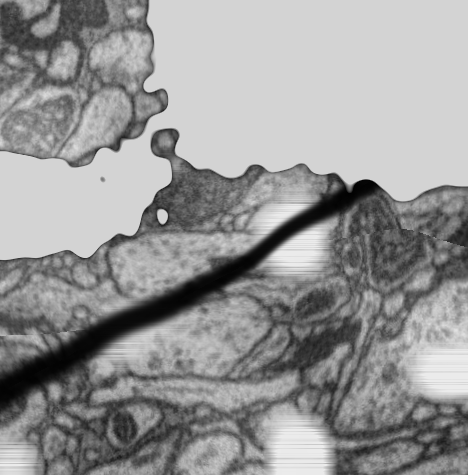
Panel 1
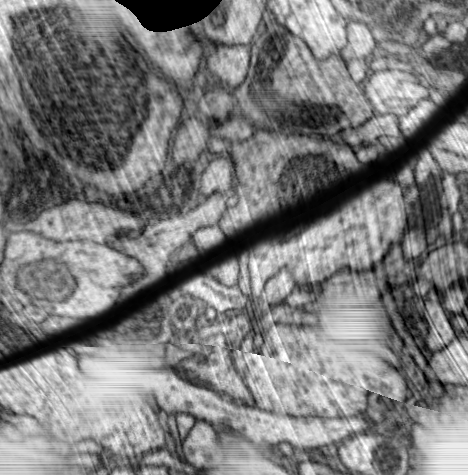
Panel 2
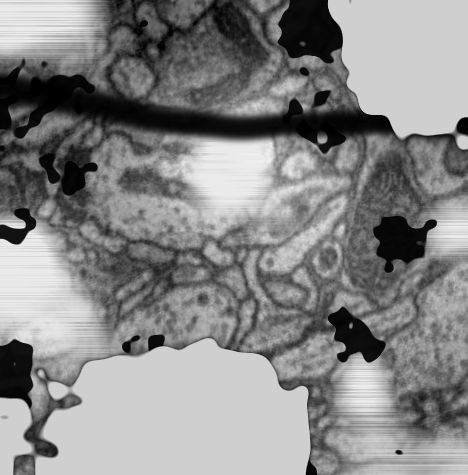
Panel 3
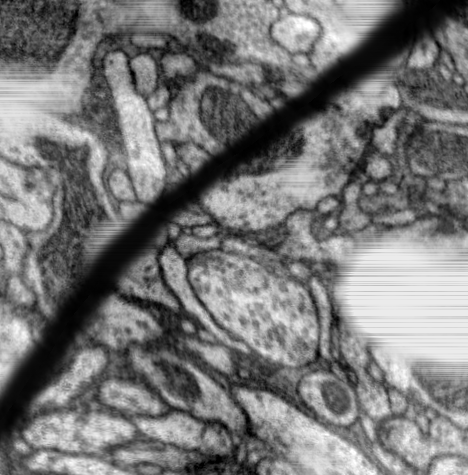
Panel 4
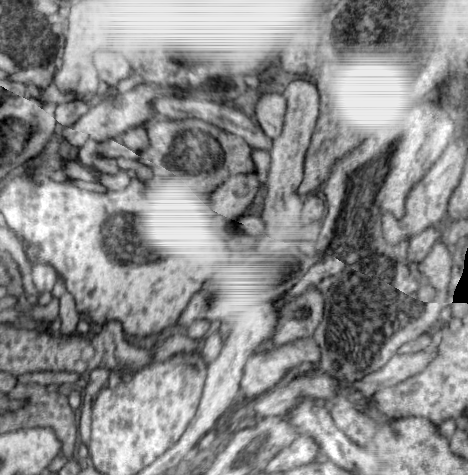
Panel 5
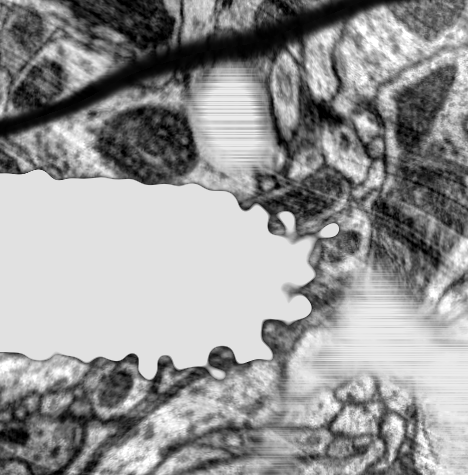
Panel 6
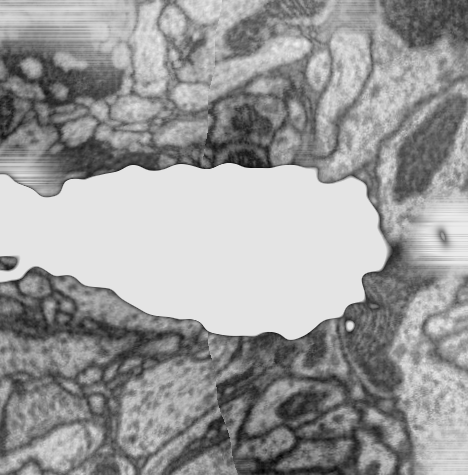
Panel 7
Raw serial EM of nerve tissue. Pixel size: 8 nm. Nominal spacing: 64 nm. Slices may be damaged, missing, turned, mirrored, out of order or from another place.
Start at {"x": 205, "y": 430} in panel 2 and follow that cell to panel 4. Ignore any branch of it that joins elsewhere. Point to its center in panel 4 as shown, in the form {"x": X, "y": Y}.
{"x": 128, "y": 398}

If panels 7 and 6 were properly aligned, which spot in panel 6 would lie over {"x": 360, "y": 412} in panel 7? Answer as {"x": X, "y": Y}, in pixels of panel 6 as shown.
{"x": 381, "y": 380}

